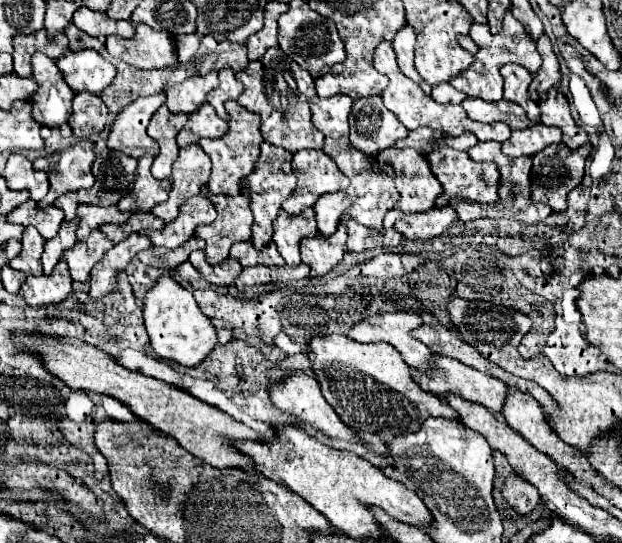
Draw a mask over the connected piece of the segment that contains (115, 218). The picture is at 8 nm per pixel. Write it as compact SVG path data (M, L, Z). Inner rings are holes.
M81 203L81 207L77 209L77 215L81 219L77 227L77 239L85 239L93 229L97 229L103 223L125 223L131 217L131 213L121 213L115 205L97 207L87 203Z

